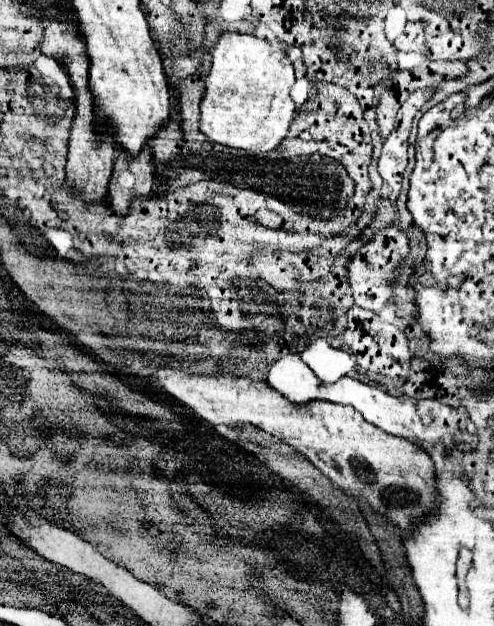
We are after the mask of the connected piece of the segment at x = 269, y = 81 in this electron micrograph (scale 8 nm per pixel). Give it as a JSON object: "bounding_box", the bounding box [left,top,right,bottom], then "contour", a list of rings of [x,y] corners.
{"bounding_box":[199,32,295,154],"contour":[[[225,32],[217,44],[211,48],[213,66],[205,80],[205,96],[201,102],[201,126],[199,130],[217,144],[243,148],[251,154],[273,150],[287,136],[291,120],[295,118],[295,100],[291,98],[291,88],[295,84],[293,66],[285,60],[285,52],[271,46],[267,40],[253,34]]]}

